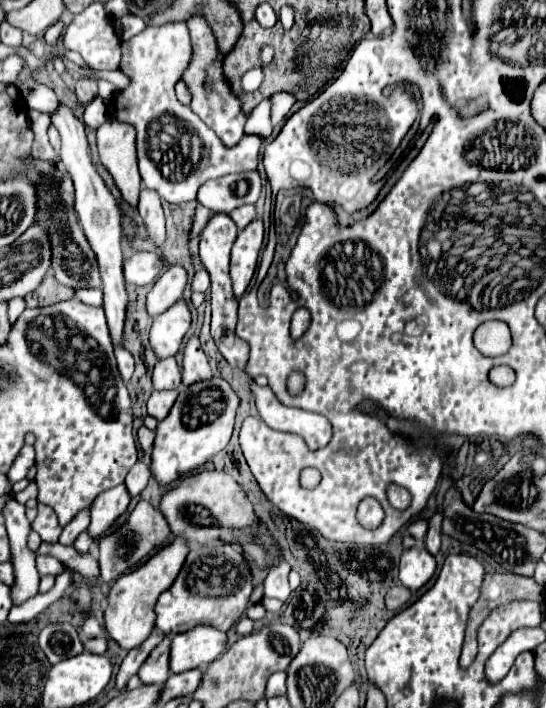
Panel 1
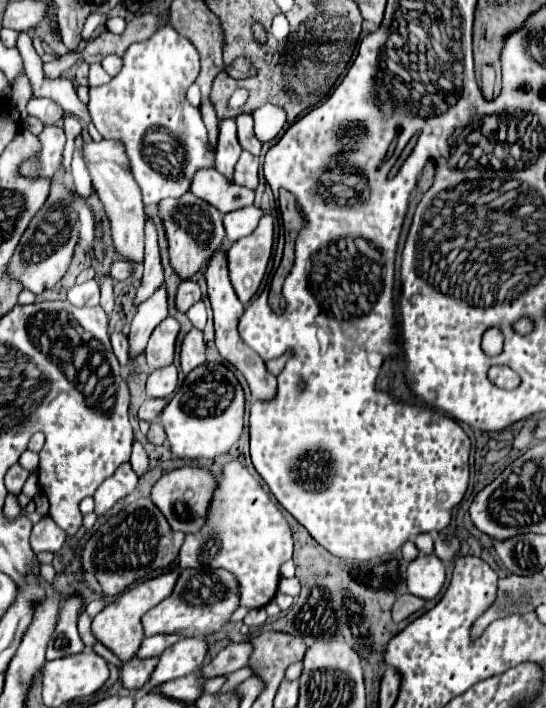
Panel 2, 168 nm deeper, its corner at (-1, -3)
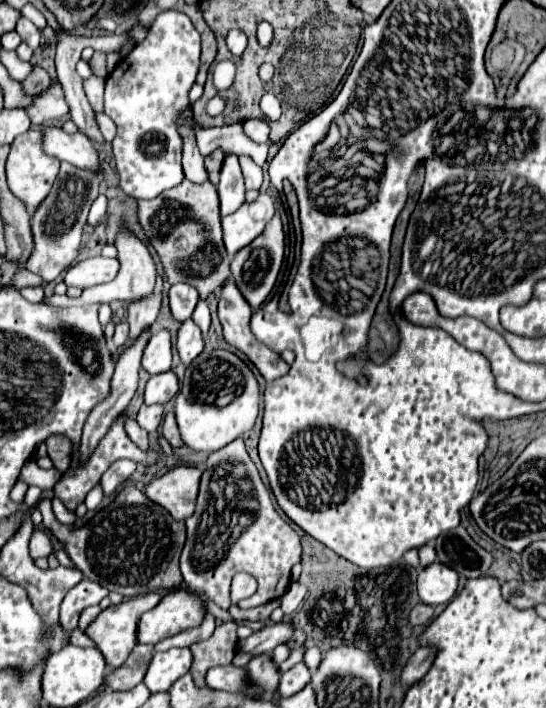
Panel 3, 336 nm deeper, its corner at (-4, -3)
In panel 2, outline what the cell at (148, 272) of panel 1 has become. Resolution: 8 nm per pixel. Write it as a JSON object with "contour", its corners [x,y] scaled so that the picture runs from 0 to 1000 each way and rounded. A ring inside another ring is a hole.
{"contour":[[[214,369],[214,371],[203,374],[203,383],[200,386],[203,386],[203,391],[211,397],[229,397],[233,391],[244,388],[244,374],[236,369]]]}

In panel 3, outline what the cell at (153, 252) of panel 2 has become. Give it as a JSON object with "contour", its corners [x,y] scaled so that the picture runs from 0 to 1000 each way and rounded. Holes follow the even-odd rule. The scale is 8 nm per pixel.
{"contour":[[[289,391],[289,400],[286,400],[286,411],[282,417],[267,419],[267,422],[256,422],[256,425],[245,425],[234,436],[234,456],[238,456],[238,476],[234,476],[234,484],[212,490],[205,496],[205,510],[212,513],[212,507],[227,499],[227,493],[245,484],[245,479],[256,476],[256,470],[264,465],[271,465],[275,459],[282,459],[286,448],[289,448],[289,439],[293,439],[293,422],[297,422],[297,391]]]}

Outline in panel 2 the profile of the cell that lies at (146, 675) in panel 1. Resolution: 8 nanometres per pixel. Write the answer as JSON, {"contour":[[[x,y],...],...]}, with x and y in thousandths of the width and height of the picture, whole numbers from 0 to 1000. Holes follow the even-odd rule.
{"contour":[[[288,928],[233,934],[222,948],[225,968],[233,973],[262,973],[273,965],[273,953],[280,953],[280,942],[288,942]]]}

